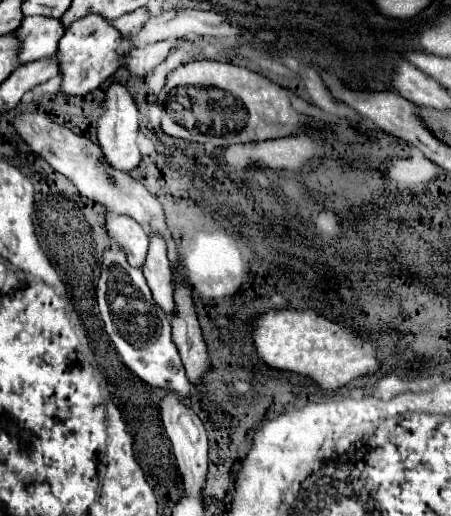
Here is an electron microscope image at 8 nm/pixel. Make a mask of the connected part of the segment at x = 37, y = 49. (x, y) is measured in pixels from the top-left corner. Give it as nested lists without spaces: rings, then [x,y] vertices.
[[[48,16],[24,18],[16,32],[22,38],[20,62],[32,62],[54,56],[60,36],[64,36],[64,32],[66,28],[60,22],[60,18],[48,18]]]

